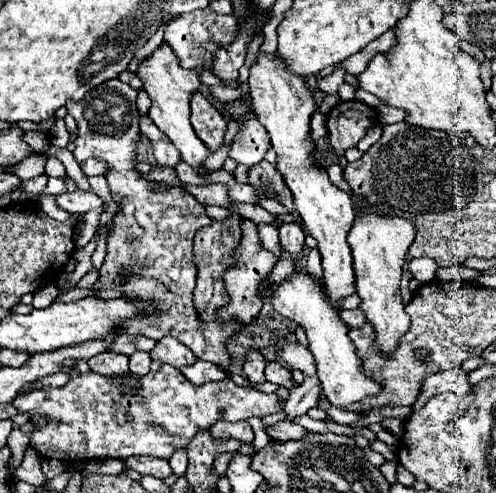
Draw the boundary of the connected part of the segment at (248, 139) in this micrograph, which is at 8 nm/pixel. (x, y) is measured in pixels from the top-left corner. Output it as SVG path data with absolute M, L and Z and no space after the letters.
M248 118L240 124L238 134L232 138L228 156L234 162L254 166L264 158L268 148L270 148L268 132L264 130L264 126L256 118Z

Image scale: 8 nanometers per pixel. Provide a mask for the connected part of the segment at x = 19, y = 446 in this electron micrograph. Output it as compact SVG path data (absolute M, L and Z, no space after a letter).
M14 428L12 430L12 434L10 434L10 438L8 438L8 446L10 446L10 450L12 450L12 462L10 462L10 468L12 468L12 472L18 468L18 464L22 462L22 456L24 456L24 448L30 444L30 434L28 432L22 432L22 430L18 430L18 428Z

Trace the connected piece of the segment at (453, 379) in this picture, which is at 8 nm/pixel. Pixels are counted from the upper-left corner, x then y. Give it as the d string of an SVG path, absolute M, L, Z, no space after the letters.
M452 368L446 372L436 372L432 376L424 378L424 384L420 388L418 400L414 404L414 410L420 410L428 398L444 394L444 392L458 392L458 394L466 394L470 392L470 382L468 382L468 374L460 368Z

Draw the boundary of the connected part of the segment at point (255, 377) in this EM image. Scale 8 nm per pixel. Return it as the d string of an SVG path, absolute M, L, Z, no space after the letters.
M248 350L248 352L246 352L246 362L244 362L246 378L248 378L252 384L266 382L266 380L264 380L264 368L266 368L264 356L262 356L258 350Z

